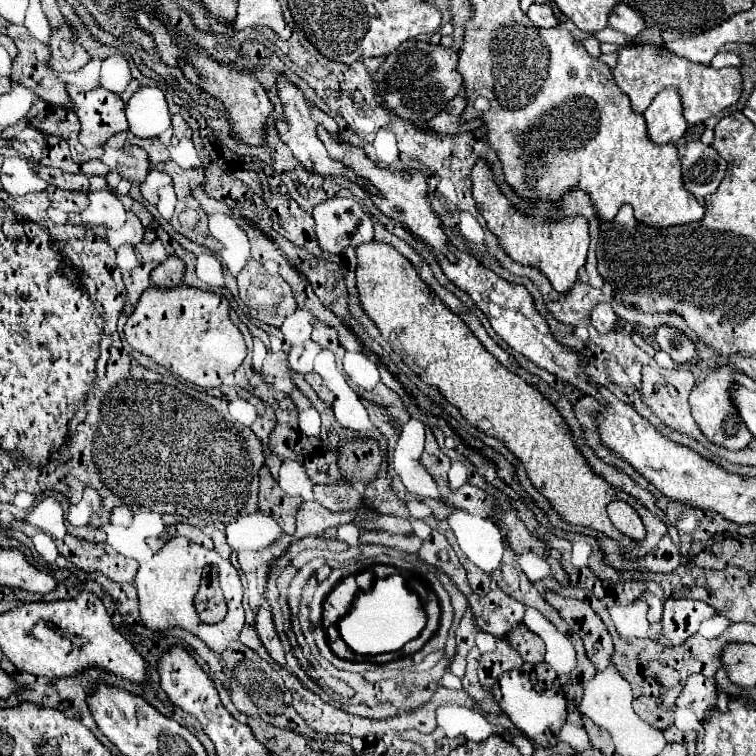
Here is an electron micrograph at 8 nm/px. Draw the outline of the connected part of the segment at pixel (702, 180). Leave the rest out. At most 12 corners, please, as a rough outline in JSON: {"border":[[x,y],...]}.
{"border":[[679,142],[683,186],[697,200],[725,176],[715,148]]}

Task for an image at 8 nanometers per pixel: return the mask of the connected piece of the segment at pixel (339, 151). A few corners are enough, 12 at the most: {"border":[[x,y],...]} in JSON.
{"border":[[319,126],[331,158],[379,190],[385,216],[407,226],[433,250],[449,238],[427,200],[425,176],[381,170],[361,148]]}

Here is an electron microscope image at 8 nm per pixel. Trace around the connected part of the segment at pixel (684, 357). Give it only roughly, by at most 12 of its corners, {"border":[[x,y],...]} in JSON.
{"border":[[659,326],[659,348],[677,364],[697,356],[695,344],[677,328]]}

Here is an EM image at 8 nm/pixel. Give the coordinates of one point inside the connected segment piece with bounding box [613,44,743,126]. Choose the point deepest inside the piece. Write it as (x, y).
(642, 70)

